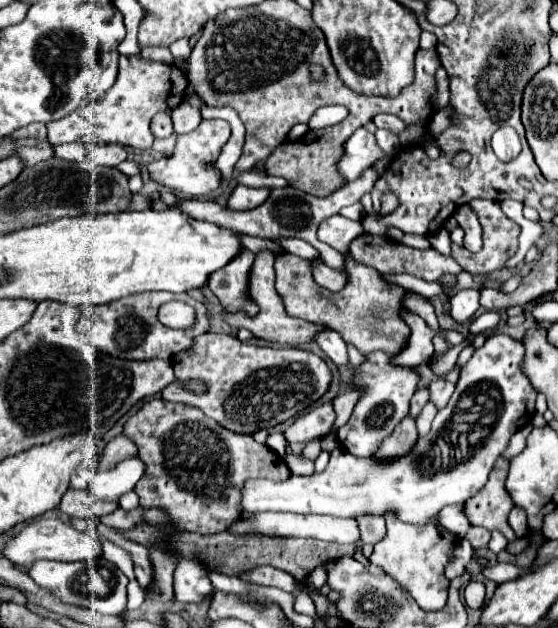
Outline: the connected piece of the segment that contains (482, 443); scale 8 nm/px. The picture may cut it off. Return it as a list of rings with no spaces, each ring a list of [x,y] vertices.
[[[491,335],[461,367],[455,393],[433,419],[431,431],[419,437],[415,447],[403,457],[355,457],[347,449],[337,447],[321,473],[293,475],[277,483],[267,479],[247,481],[241,509],[247,513],[289,511],[349,519],[393,513],[405,523],[427,525],[443,507],[463,503],[479,493],[513,433],[531,423],[537,393],[533,393],[529,379],[519,367],[523,353],[523,345],[517,345],[509,335]]]

